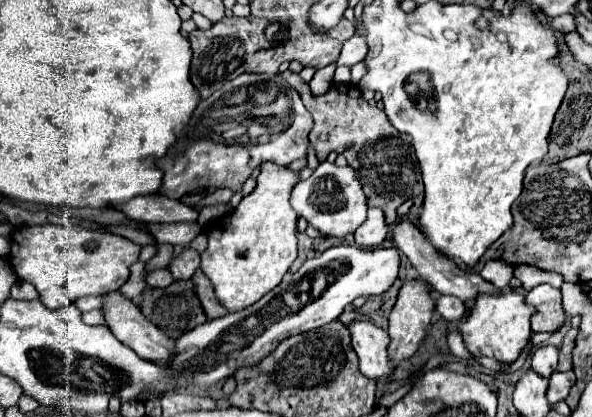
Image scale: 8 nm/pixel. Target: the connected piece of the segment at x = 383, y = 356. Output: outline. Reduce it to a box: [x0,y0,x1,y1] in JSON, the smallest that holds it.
[349,321,395,381]

